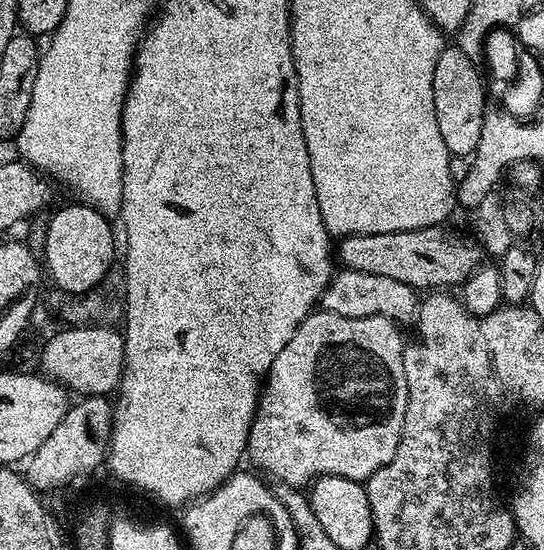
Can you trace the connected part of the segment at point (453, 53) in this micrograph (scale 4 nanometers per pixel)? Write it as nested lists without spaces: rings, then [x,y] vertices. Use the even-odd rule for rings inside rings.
[[[457,45],[443,46],[440,57],[436,57],[436,73],[432,73],[432,101],[436,101],[436,126],[440,128],[440,137],[444,137],[444,145],[450,150],[451,156],[473,156],[474,150],[480,145],[480,129],[484,129],[484,117],[488,110],[488,104],[486,104],[486,87],[482,84],[482,75],[478,70],[480,70],[479,64],[464,57],[464,53]]]

